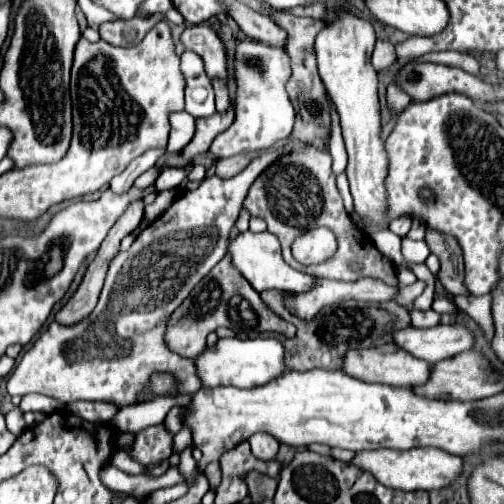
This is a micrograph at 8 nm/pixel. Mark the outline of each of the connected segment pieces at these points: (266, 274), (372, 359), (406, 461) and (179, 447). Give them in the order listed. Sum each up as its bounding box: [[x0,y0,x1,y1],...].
[[227,232,315,292],[341,344,431,388],[351,448,461,490],[173,428,191,454]]

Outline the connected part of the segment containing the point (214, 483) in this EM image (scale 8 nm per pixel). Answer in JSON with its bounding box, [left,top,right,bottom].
[205,462,221,490]

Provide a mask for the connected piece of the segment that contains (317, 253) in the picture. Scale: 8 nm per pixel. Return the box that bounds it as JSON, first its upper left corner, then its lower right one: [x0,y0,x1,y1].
[291,228,335,264]

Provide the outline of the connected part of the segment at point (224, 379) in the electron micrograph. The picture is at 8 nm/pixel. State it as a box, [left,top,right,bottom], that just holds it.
[195,338,285,388]

